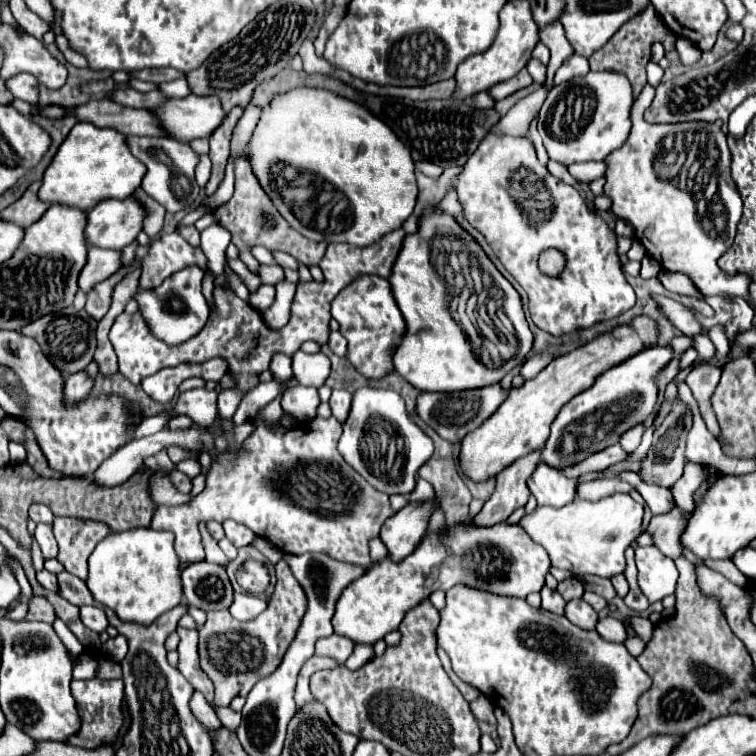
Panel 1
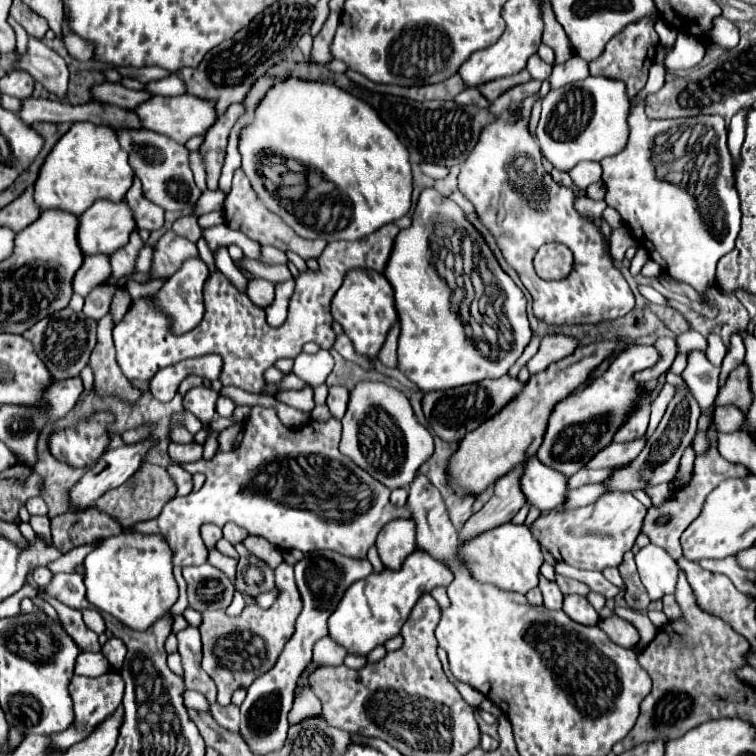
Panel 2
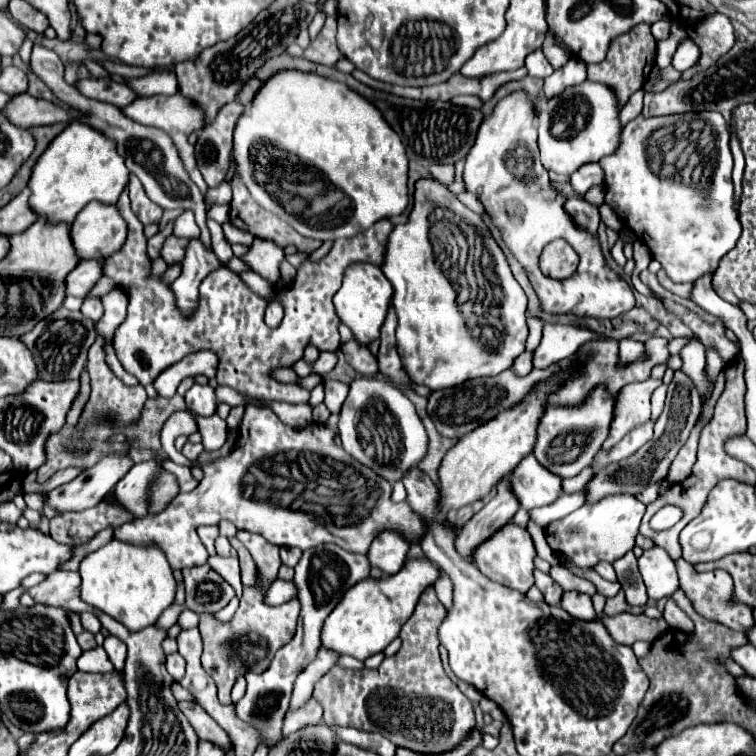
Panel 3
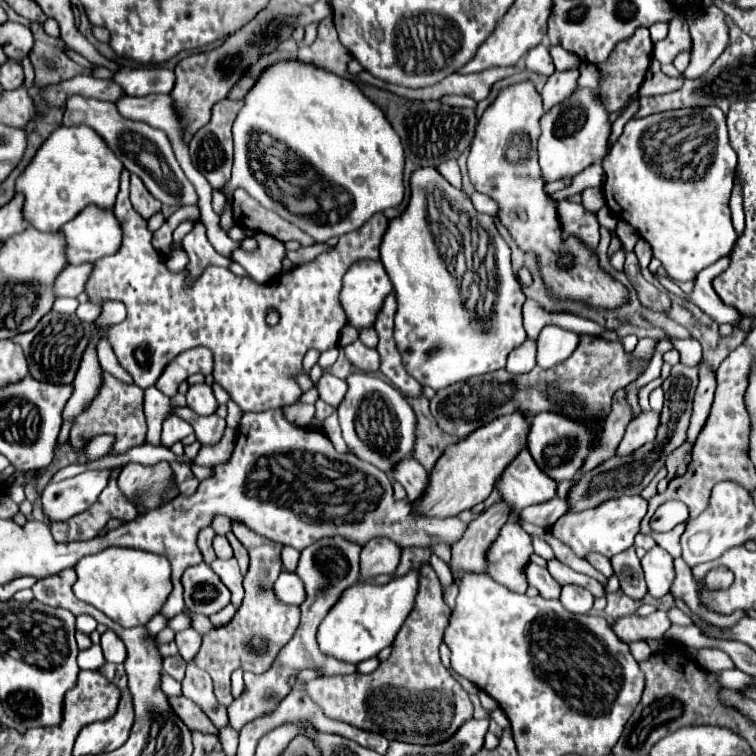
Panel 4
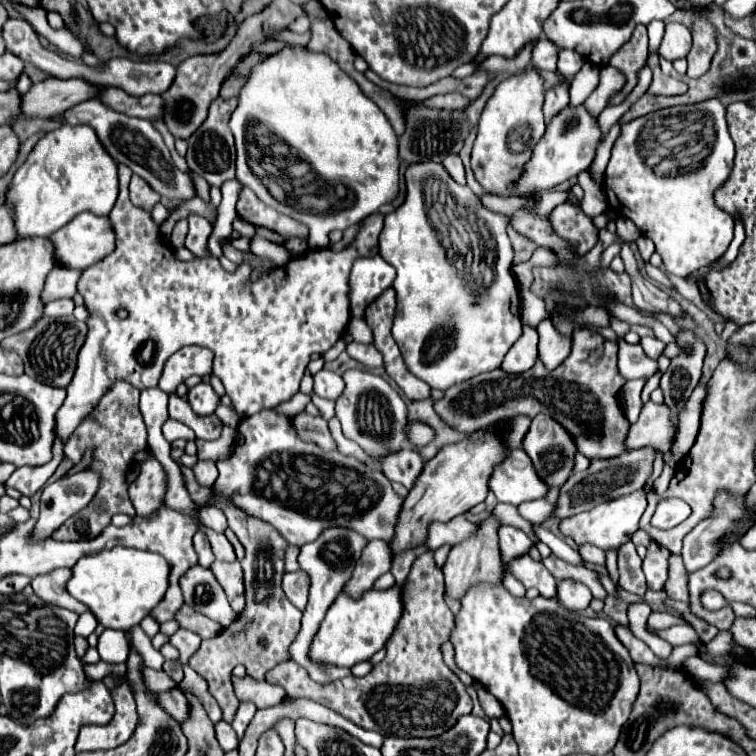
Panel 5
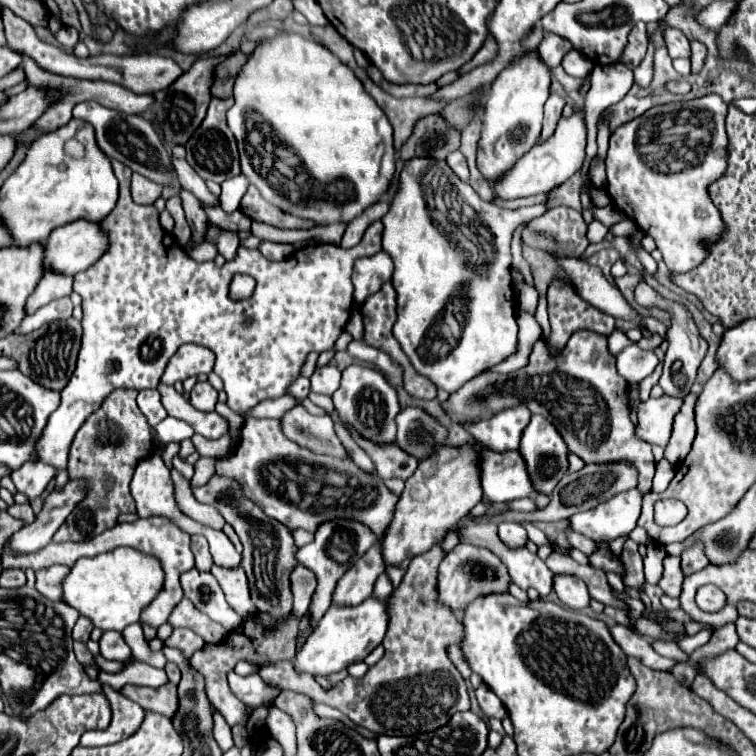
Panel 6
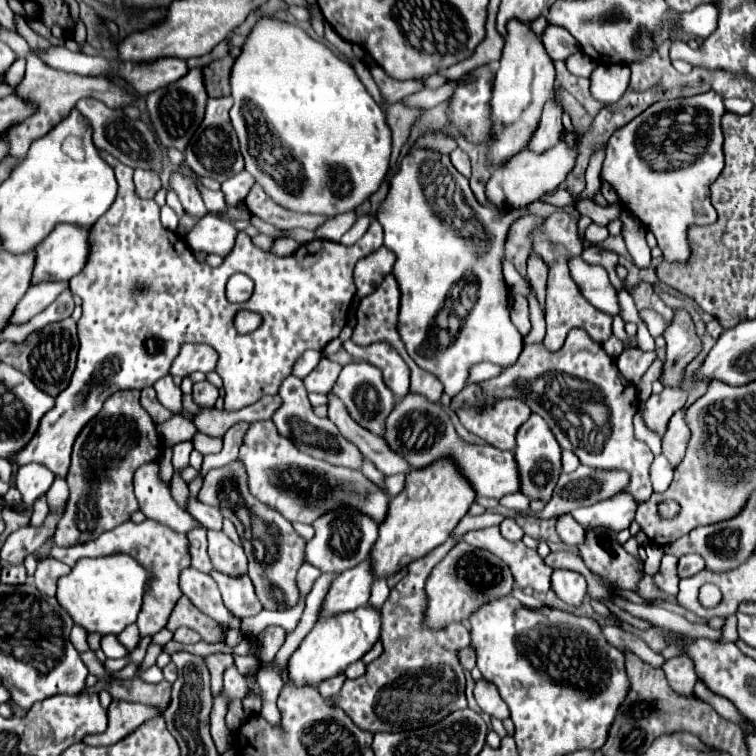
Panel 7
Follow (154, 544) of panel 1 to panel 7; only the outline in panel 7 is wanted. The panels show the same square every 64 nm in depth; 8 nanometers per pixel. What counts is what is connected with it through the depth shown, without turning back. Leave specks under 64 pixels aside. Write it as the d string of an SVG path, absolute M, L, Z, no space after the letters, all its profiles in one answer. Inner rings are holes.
M112 554L100 558L80 558L70 574L58 580L58 602L74 618L76 624L84 626L88 632L120 634L128 624L136 622L142 606L144 590L152 574L148 568L140 566L130 554Z

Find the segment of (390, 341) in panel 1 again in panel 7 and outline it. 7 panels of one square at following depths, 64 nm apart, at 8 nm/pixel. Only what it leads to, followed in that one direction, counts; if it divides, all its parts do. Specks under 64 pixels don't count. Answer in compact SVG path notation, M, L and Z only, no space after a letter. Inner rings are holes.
M380 248L376 252L372 252L370 256L358 260L356 268L354 268L354 284L356 284L356 296L364 298L368 294L372 294L384 280L384 276L388 276L392 272L396 256L388 250L388 248Z

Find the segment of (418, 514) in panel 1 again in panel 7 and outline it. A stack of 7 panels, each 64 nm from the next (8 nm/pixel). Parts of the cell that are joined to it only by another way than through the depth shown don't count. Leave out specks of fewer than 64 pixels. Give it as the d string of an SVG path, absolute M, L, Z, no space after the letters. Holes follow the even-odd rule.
M366 558L356 568L342 572L332 582L332 586L324 598L322 614L348 612L348 610L356 610L356 608L368 604L372 582L374 582L372 562L370 562L370 558Z

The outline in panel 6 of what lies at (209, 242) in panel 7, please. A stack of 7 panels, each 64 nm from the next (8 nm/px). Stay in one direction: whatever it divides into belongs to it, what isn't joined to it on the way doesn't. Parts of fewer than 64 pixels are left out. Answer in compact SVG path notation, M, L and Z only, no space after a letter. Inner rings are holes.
M210 226L208 228L208 236L206 240L216 240L216 248L218 252L226 258L226 260L234 260L236 258L236 250L238 250L238 240L236 240L236 234L230 232L230 230L222 230L220 226Z

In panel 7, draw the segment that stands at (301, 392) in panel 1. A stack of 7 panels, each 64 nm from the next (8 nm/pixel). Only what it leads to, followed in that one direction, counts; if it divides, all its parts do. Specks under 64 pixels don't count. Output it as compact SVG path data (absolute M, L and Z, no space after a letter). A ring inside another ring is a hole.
M108 152L100 154L114 168L118 180L118 196L112 208L104 216L100 216L100 220L90 230L92 248L84 272L76 274L70 280L70 290L82 298L82 318L78 320L78 364L68 388L56 396L56 406L42 418L34 438L14 456L18 467L40 462L62 478L66 478L68 474L70 452L76 436L100 412L104 400L118 390L142 390L146 386L152 386L156 380L168 374L168 368L172 366L172 360L176 358L180 346L184 342L190 342L192 338L206 338L204 344L212 346L218 352L216 372L220 376L226 376L224 408L228 412L250 406L266 394L278 394L282 380L292 374L294 362L306 350L324 350L328 342L338 338L340 330L346 324L350 302L356 294L352 276L354 264L382 246L382 226L378 220L372 220L368 232L350 248L330 240L312 240L308 244L302 244L292 256L284 258L256 248L244 232L238 232L236 246L224 258L222 266L212 268L208 264L200 264L178 234L162 228L158 204L154 200L142 200L134 194L134 170L112 158ZM234 272L244 272L254 280L254 294L244 304L230 304L226 300L226 282ZM240 308L256 310L262 316L262 324L250 334L238 334L234 328L234 316Z

